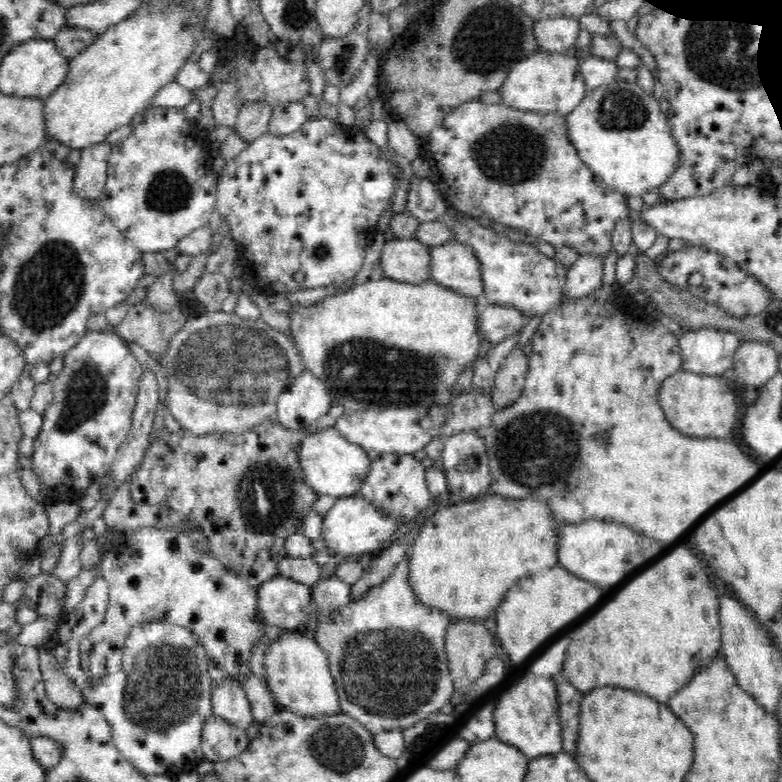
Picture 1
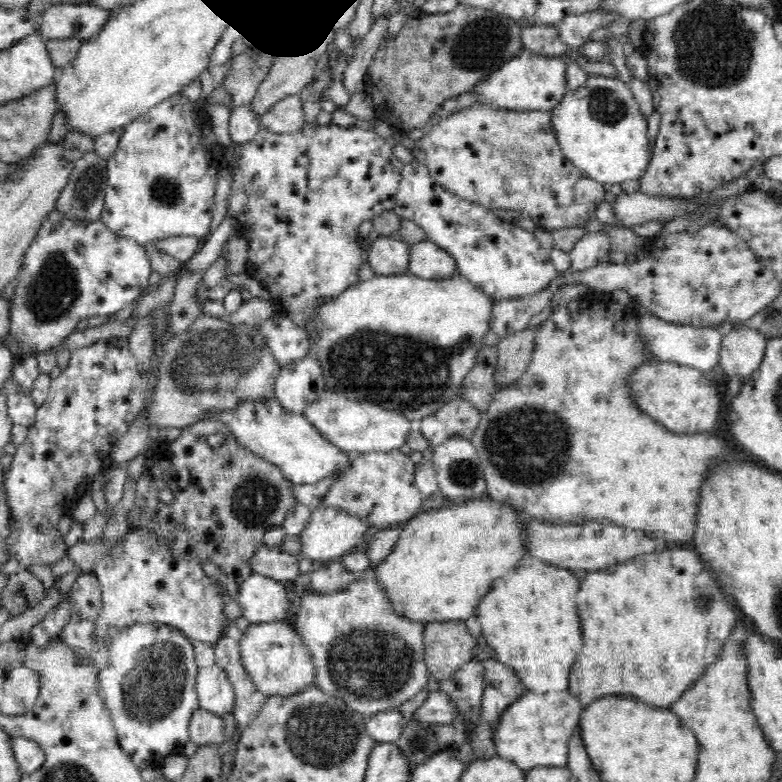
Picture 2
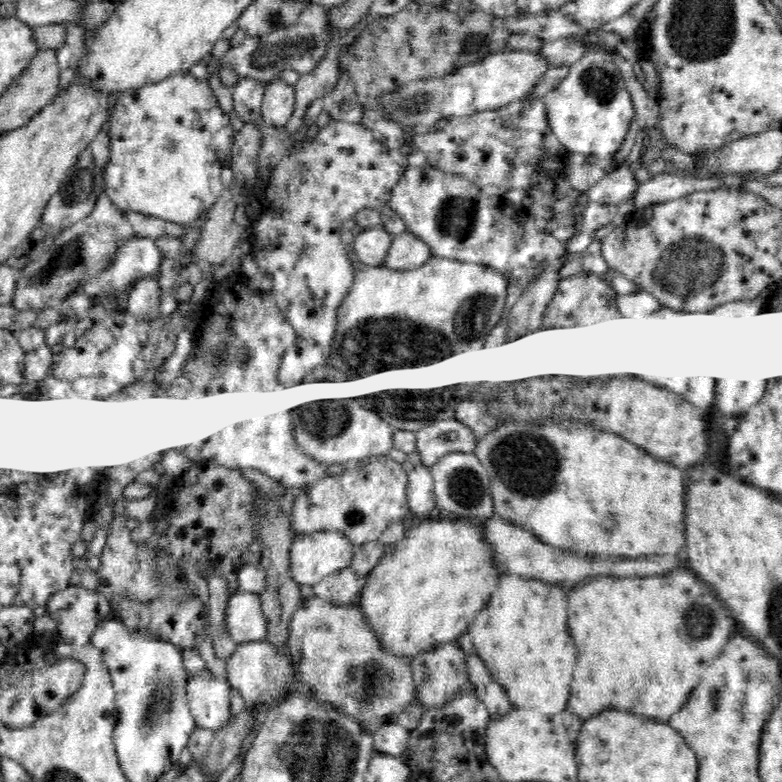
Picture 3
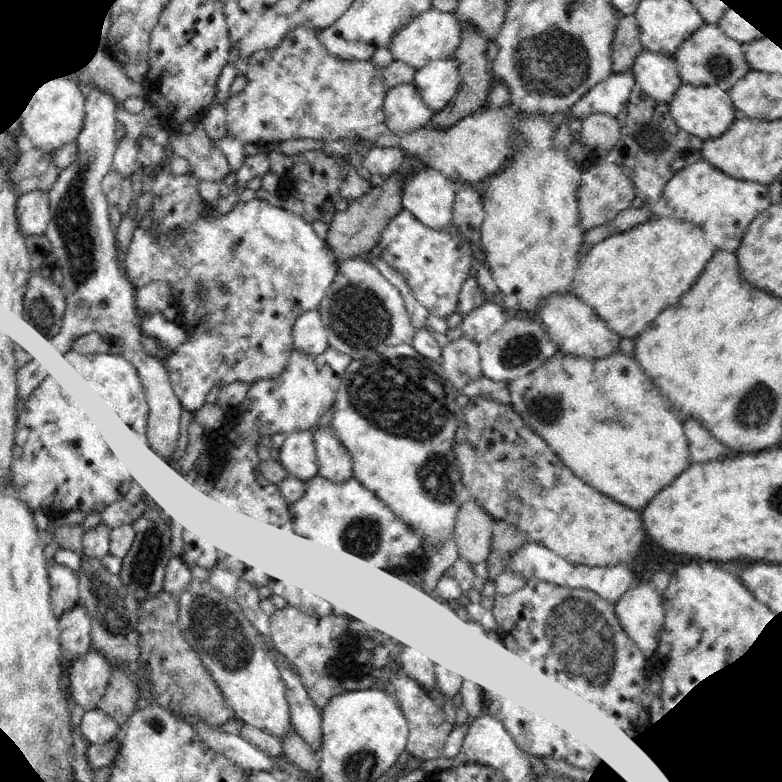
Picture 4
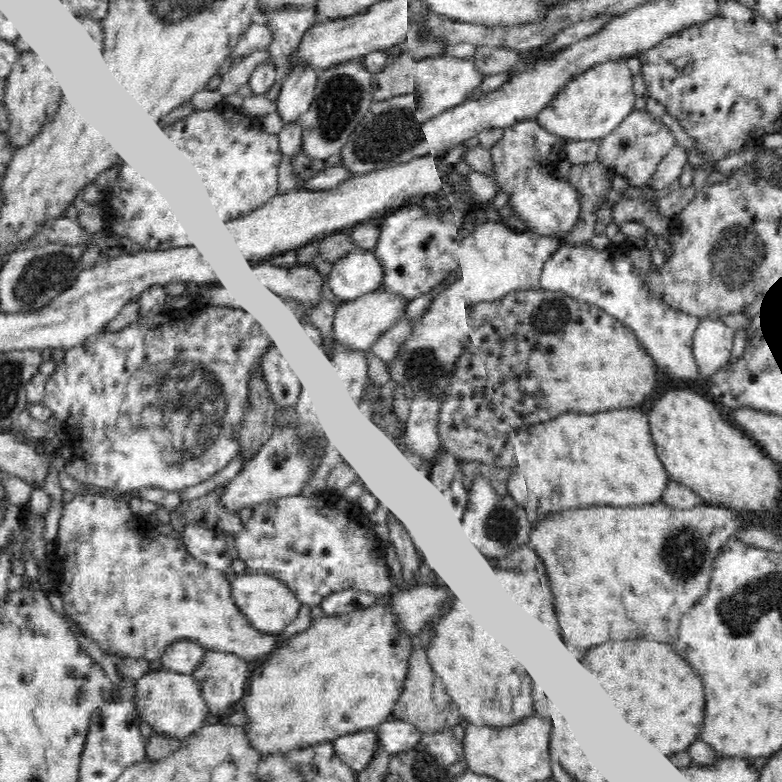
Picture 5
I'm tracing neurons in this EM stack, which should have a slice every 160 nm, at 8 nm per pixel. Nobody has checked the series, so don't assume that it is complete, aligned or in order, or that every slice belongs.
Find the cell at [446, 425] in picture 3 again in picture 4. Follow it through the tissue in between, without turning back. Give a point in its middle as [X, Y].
[462, 364]

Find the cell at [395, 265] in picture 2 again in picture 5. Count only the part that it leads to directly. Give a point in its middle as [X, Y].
[359, 273]

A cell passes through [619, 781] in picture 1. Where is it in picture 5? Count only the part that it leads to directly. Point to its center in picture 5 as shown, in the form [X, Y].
[643, 700]

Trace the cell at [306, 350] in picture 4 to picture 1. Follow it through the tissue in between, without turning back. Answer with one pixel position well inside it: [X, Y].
[306, 401]

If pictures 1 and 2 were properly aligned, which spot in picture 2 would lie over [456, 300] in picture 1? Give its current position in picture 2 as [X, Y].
[450, 293]

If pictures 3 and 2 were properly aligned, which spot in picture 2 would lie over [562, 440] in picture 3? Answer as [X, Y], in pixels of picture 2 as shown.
[560, 424]

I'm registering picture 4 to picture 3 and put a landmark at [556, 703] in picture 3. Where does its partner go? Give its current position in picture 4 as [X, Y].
[710, 251]

